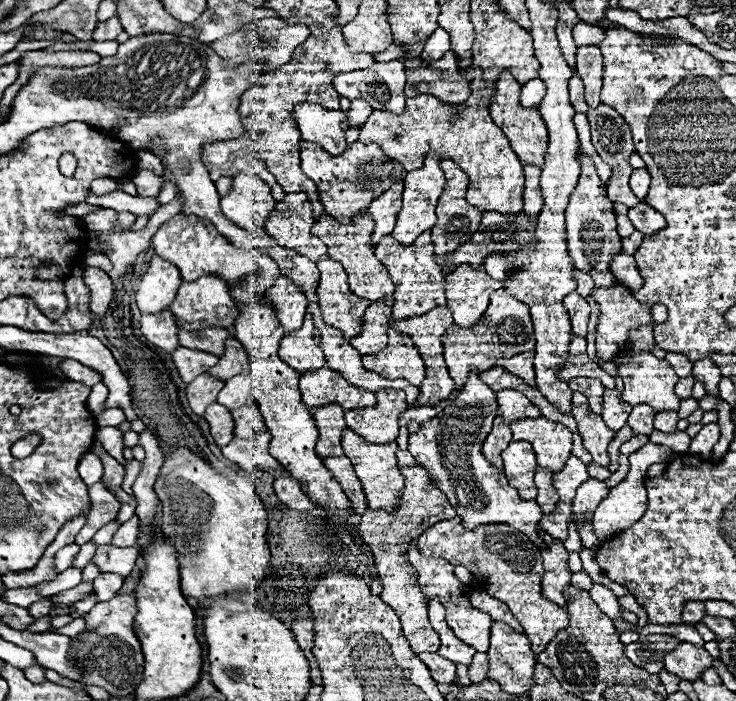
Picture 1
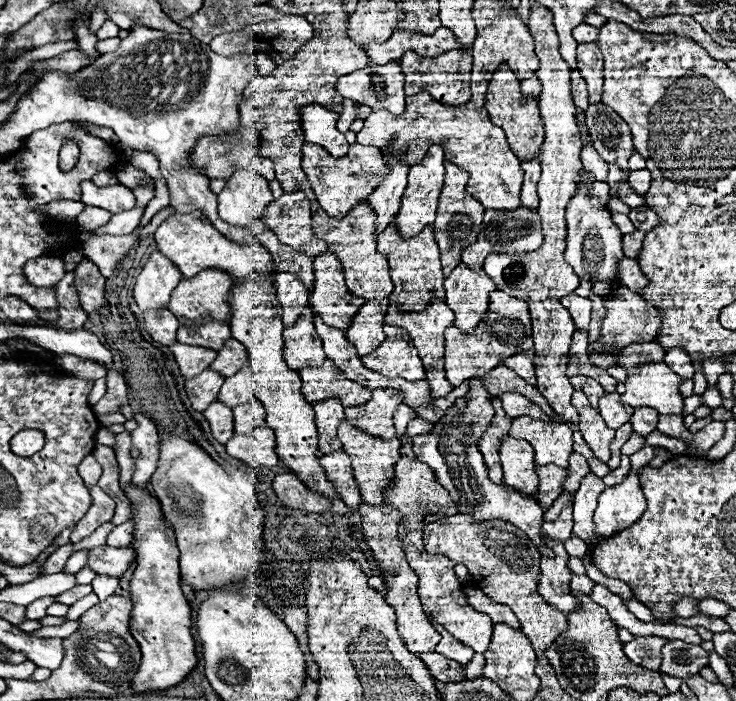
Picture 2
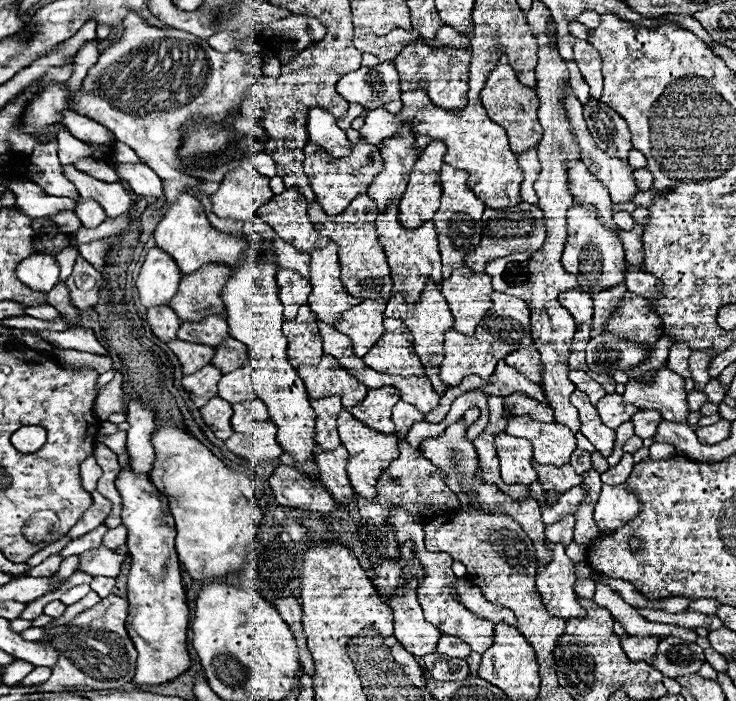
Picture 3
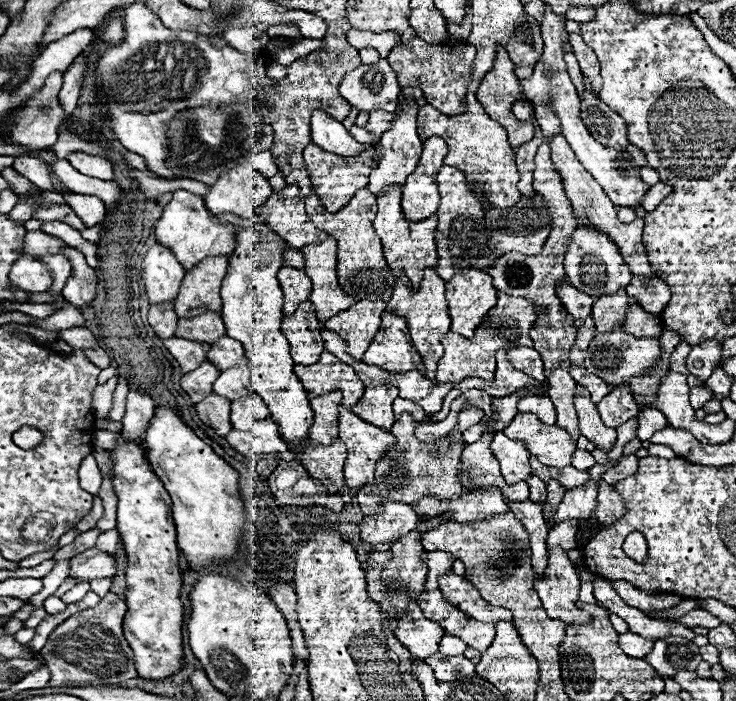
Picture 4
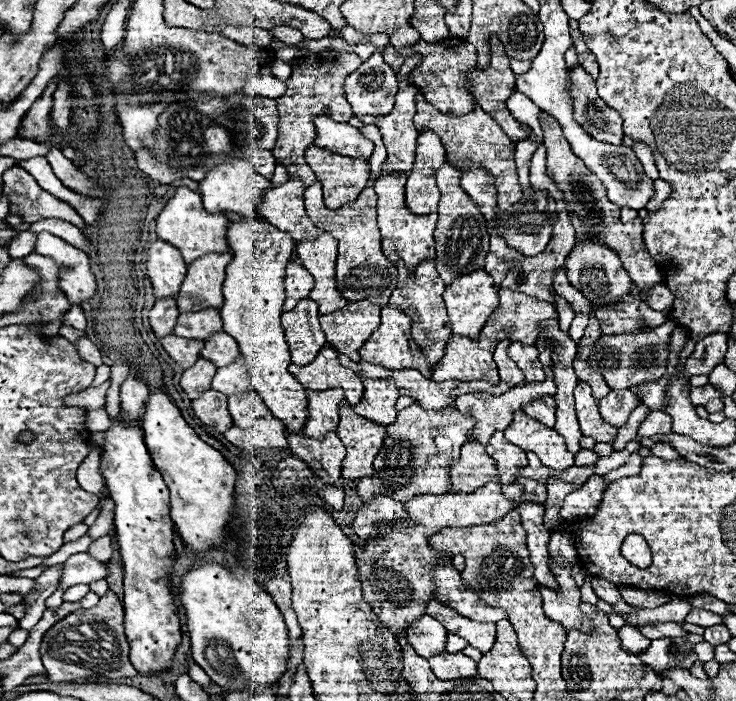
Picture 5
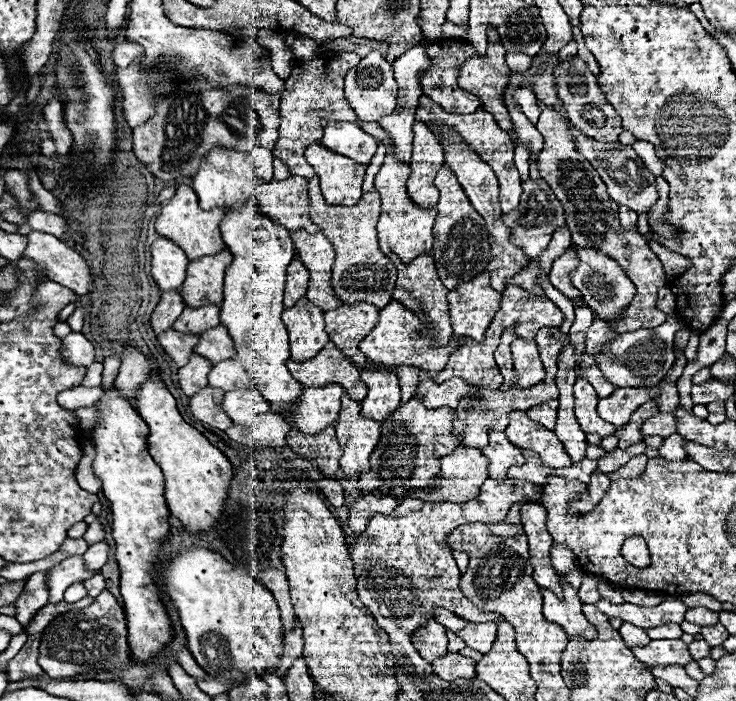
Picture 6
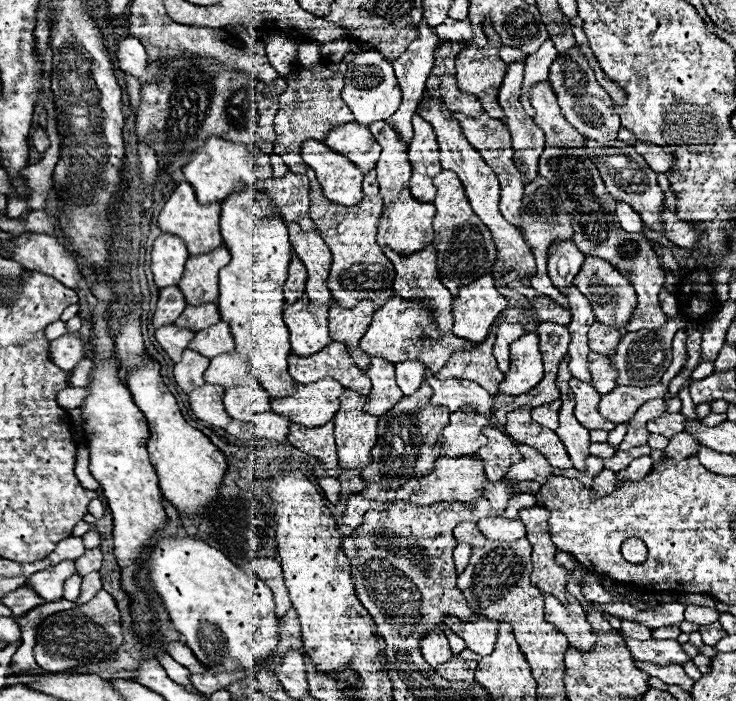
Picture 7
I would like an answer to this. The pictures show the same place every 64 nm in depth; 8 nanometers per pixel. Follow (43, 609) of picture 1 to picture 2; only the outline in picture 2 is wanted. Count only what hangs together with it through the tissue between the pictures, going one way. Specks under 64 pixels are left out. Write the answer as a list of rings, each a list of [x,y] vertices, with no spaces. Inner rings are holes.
[[[47,596],[37,599],[26,607],[26,618],[28,620],[40,620],[46,615],[48,606],[55,602],[55,597]]]

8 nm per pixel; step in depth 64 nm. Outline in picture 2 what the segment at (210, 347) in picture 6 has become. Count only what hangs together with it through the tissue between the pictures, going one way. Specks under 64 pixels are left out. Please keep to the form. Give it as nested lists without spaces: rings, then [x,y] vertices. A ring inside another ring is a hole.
[[[228,338],[222,346],[222,350],[218,352],[218,358],[210,364],[210,368],[218,374],[222,374],[224,378],[228,378],[230,374],[240,372],[244,366],[248,364],[248,352],[242,346],[242,342]]]

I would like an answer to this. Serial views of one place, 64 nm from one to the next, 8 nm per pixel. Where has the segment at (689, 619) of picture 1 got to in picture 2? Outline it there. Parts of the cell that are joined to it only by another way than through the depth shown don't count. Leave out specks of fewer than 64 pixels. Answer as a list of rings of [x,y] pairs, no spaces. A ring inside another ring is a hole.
[[[682,598],[682,602],[678,602],[678,606],[676,606],[674,610],[676,610],[676,614],[678,614],[680,618],[692,618],[692,616],[700,614],[698,602],[694,602],[692,598]]]

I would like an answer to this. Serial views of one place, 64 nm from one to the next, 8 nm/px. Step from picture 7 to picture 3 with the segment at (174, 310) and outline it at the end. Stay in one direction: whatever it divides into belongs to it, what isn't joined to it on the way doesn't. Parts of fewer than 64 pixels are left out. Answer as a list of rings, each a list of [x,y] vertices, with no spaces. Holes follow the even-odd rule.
[[[154,306],[146,310],[146,320],[150,324],[150,330],[154,336],[162,342],[170,342],[176,338],[176,332],[180,328],[180,320],[176,314],[170,310],[170,306]]]

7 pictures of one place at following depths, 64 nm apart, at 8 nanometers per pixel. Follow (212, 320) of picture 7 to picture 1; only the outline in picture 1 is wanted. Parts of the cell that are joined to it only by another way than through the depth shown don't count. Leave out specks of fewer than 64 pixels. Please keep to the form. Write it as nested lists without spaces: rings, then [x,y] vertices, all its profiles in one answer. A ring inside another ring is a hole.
[[[180,328],[178,338],[180,338],[180,346],[186,346],[190,350],[208,352],[214,356],[222,356],[224,342],[230,338],[230,332],[222,330],[222,328],[206,328],[200,332],[188,332],[188,330]]]

